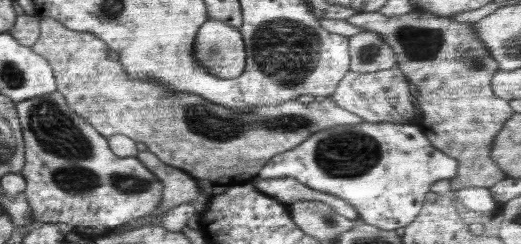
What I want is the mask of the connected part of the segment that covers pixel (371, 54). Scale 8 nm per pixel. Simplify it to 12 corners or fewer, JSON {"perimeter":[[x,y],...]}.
{"perimeter":[[378,33],[349,37],[349,71],[373,73],[397,66]]}

